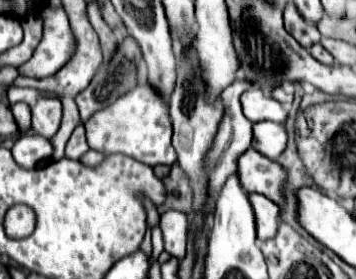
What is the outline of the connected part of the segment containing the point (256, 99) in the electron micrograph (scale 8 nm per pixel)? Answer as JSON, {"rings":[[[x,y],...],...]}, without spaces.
{"rings":[[[249,89],[241,95],[241,105],[243,113],[251,123],[257,121],[275,121],[283,123],[287,117],[287,109],[275,101],[273,97],[265,97],[261,89]]]}

